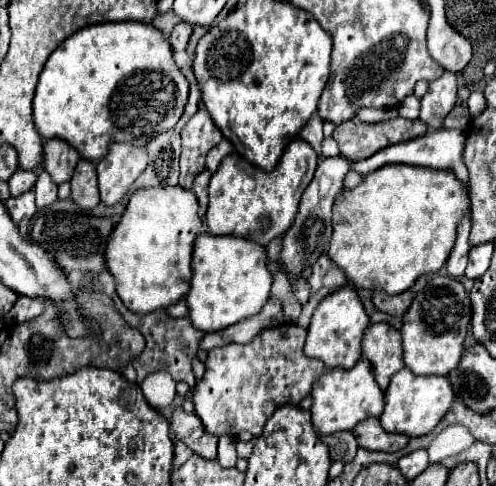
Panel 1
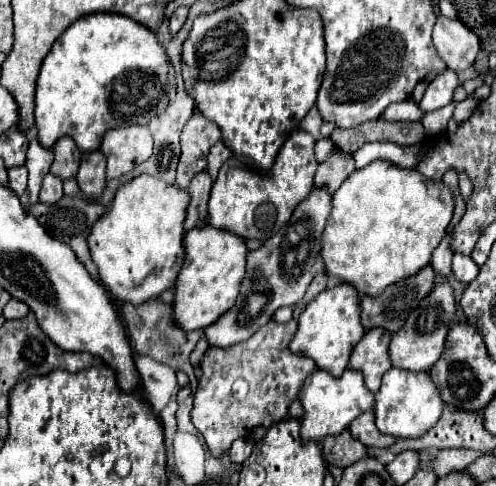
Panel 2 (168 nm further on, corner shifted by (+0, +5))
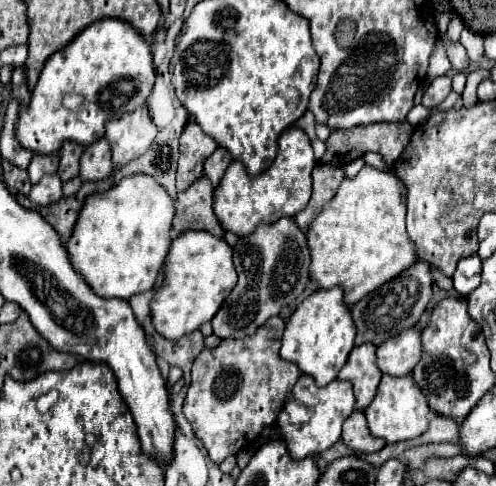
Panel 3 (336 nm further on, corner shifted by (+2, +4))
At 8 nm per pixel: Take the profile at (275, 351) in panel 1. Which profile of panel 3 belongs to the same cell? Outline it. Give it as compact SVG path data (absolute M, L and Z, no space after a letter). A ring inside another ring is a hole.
M274 316L254 336L242 340L226 338L214 350L204 348L194 360L184 414L212 462L220 464L224 458L238 454L248 442L256 440L266 426L272 426L288 392L300 378L298 366L284 362L278 354L284 326L284 320Z

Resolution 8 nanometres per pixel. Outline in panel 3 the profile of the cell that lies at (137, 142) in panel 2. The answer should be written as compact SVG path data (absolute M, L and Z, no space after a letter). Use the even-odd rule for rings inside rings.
M146 104L134 112L106 122L106 138L112 146L112 162L116 166L124 166L130 160L142 156L150 148L150 142L156 134L158 128L152 122Z

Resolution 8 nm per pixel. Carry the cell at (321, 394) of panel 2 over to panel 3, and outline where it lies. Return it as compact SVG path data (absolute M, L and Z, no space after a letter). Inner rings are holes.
M300 376L298 382L294 384L292 398L300 400L306 404L308 414L310 414L310 424L306 426L292 426L286 422L286 416L280 414L276 420L278 426L278 436L286 442L288 454L292 460L302 460L306 456L314 456L320 454L324 450L328 450L330 446L334 446L340 440L340 432L342 432L342 422L350 416L350 412L354 412L354 394L352 394L352 386L348 382L342 380L334 380L328 386L316 386L314 378L310 376Z

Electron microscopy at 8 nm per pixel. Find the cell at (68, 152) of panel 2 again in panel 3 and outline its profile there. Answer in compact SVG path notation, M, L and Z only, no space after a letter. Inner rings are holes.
M66 142L60 150L60 168L58 168L58 176L62 178L62 182L78 176L80 172L80 156L84 152L84 146L78 142Z

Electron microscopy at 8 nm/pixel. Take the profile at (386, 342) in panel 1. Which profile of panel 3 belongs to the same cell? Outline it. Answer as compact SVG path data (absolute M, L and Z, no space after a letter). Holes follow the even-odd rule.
M356 346L350 352L348 362L340 370L338 378L348 380L352 384L356 396L356 410L364 410L374 400L376 388L382 378L382 372L378 372L376 366L376 346Z

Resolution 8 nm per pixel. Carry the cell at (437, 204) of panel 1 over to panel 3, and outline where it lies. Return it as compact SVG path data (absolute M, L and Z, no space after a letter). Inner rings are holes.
M364 166L356 178L342 180L338 192L324 210L314 218L308 228L308 248L310 248L310 276L320 284L320 288L340 286L344 290L344 304L352 306L358 298L364 298L368 292L376 290L390 278L398 276L402 270L410 268L418 258L414 254L414 244L408 238L404 226L404 206L406 206L406 186L398 182L392 172L376 170Z

